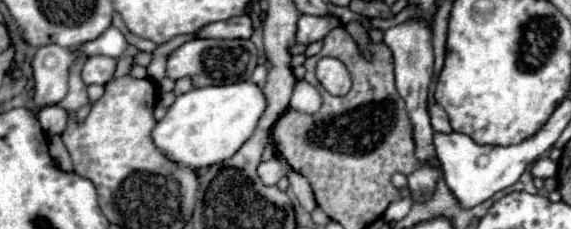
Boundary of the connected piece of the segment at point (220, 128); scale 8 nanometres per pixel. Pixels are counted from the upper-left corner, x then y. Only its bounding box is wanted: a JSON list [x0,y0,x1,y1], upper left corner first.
[152,81,266,173]

